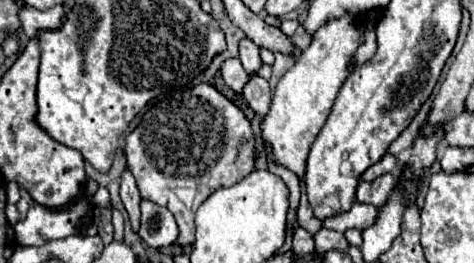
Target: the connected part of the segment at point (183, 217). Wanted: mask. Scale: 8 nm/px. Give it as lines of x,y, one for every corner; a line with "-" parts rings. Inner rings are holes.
205,83
155,103
143,115
139,127
131,135
127,135
127,167
135,175
141,197
161,207
165,205
173,213
179,225
179,237
175,245
185,247
195,243
195,223
193,223
195,211
213,191
235,185
239,179
243,179
255,169
257,147
251,139
253,139
251,123
245,119
243,111
237,109
229,99
225,99
215,87
-
177,189
193,191
191,203
183,203
183,199
177,197

